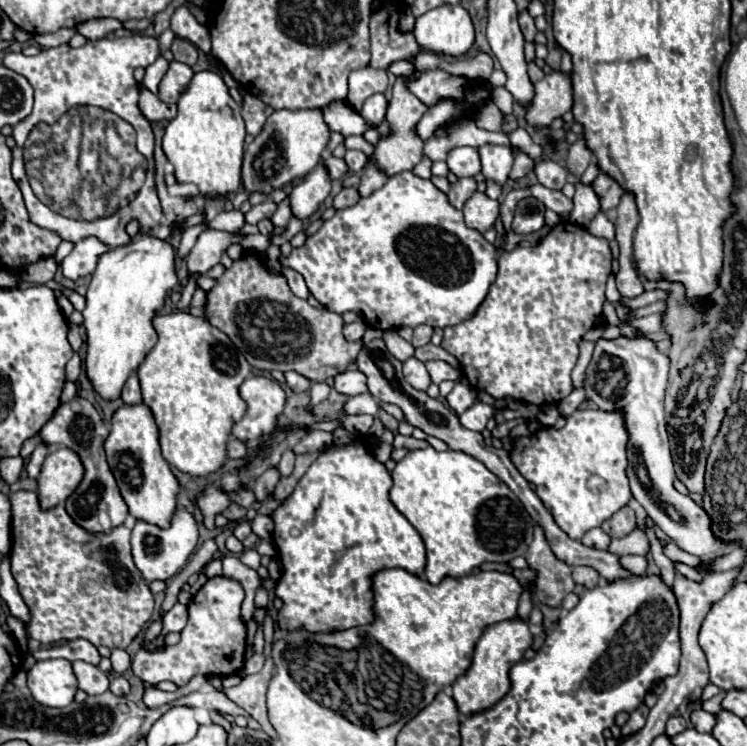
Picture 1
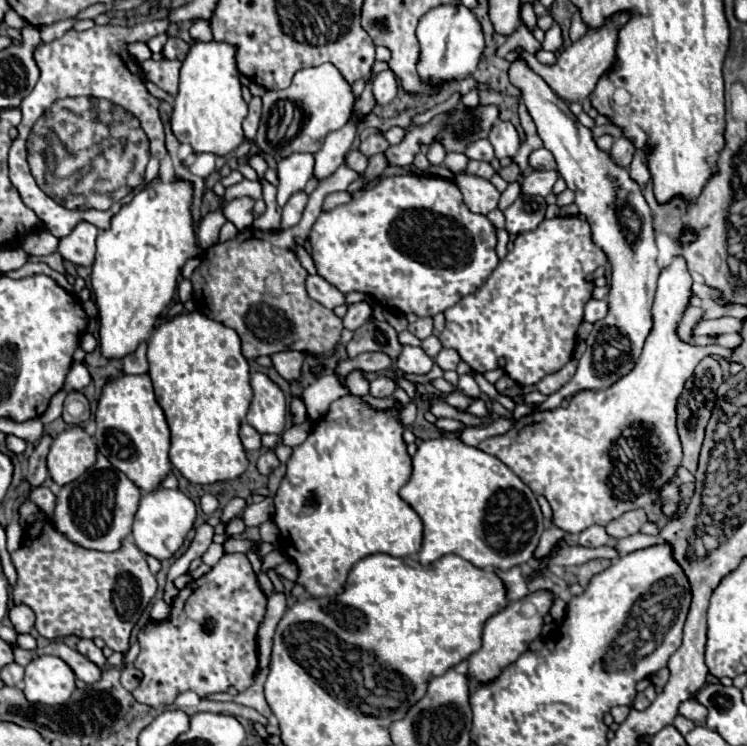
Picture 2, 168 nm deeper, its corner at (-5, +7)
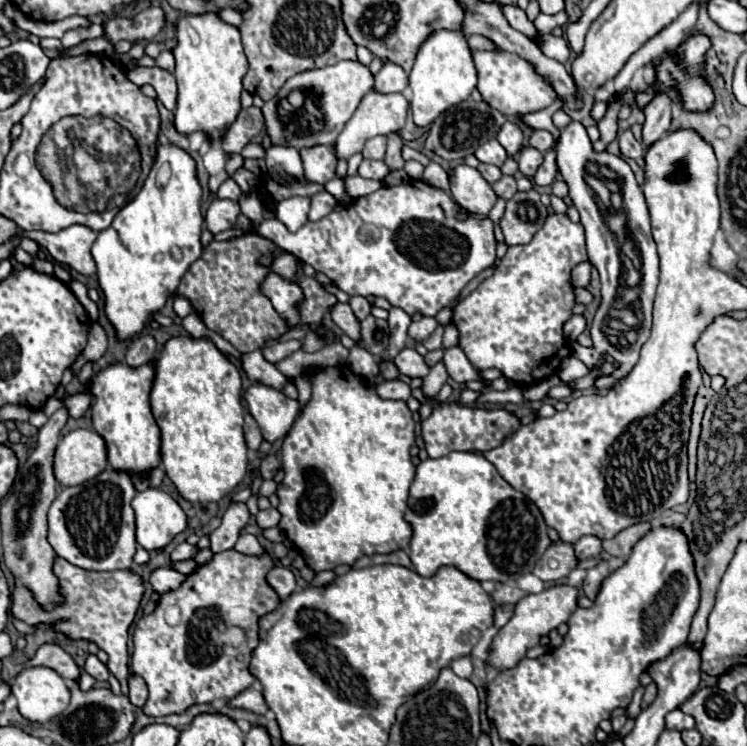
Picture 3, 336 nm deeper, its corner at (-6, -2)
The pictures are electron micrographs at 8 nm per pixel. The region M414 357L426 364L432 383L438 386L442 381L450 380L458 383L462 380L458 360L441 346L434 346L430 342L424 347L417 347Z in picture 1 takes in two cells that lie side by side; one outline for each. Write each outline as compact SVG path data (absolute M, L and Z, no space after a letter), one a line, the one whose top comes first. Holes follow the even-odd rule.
M432 342L424 345L424 347L415 348L414 357L425 364L428 361L437 360L444 361L453 368L459 368L459 362L454 355L448 353L448 351L444 350L441 346L434 346Z
M428 361L426 362L426 370L428 370L432 383L438 386L440 386L442 381L450 380L458 383L462 380L461 370L453 368L444 361Z

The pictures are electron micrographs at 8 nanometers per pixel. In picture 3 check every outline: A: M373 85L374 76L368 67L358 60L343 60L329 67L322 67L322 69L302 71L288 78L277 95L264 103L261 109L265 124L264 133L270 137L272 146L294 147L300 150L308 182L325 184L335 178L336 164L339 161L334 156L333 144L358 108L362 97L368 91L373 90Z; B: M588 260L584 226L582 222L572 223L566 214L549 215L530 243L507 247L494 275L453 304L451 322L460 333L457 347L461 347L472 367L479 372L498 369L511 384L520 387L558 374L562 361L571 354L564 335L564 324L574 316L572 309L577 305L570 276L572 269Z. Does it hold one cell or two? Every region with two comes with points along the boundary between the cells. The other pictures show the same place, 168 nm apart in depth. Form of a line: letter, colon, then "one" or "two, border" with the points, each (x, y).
A: two, border (332, 145), (318, 144), (316, 146), (303, 147), (300, 150)
B: one

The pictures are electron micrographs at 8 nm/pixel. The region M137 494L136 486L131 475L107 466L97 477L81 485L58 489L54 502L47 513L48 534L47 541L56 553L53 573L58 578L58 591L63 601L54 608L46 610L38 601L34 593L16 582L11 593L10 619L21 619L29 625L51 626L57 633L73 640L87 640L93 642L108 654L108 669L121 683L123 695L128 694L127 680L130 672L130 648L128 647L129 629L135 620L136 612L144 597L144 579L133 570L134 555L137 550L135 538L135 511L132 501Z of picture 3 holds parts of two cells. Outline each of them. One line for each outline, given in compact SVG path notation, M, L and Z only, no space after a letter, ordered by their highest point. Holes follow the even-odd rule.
M107 466L97 477L81 485L58 489L54 502L47 513L47 541L57 556L66 559L88 571L115 571L133 568L134 555L137 550L135 538L135 511L132 501L137 494L136 486L131 475Z
M60 556L54 560L53 573L58 578L58 591L63 601L46 610L36 601L28 587L16 582L11 593L10 619L21 619L36 627L43 624L51 626L68 639L92 641L108 654L108 669L121 683L119 692L127 695L127 680L131 674L128 631L144 597L144 579L133 568L88 571L72 565Z

